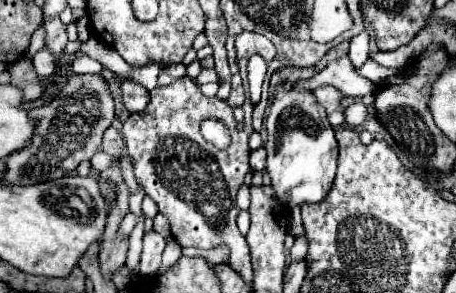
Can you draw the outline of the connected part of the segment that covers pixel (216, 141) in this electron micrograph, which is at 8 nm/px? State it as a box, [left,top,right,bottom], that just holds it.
[201,120,231,148]

